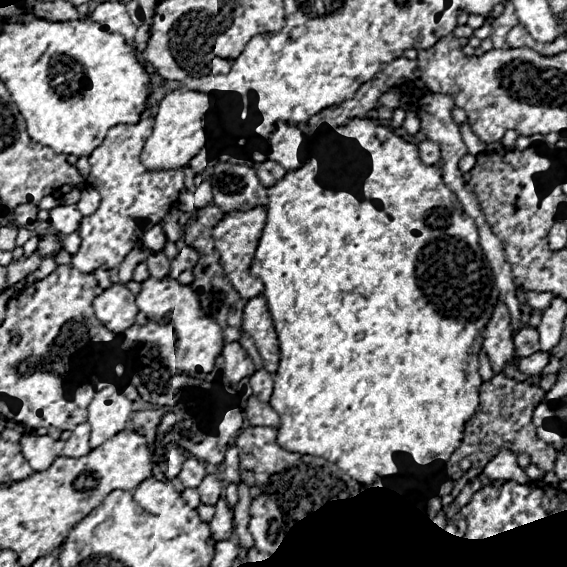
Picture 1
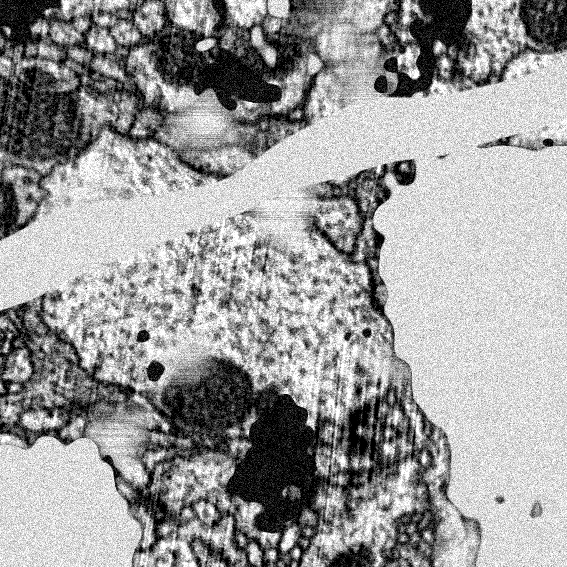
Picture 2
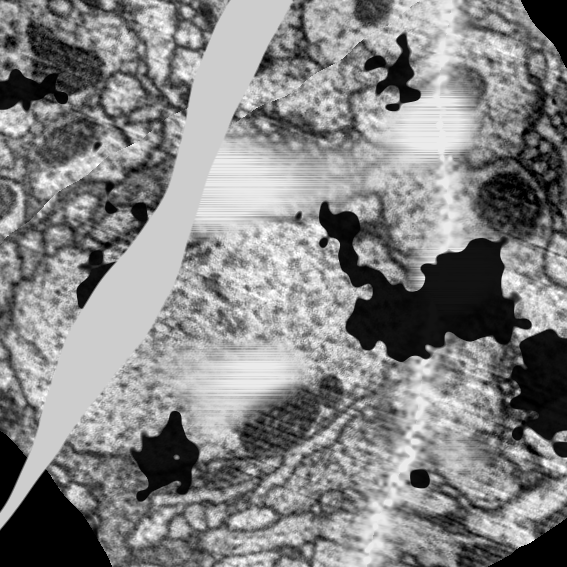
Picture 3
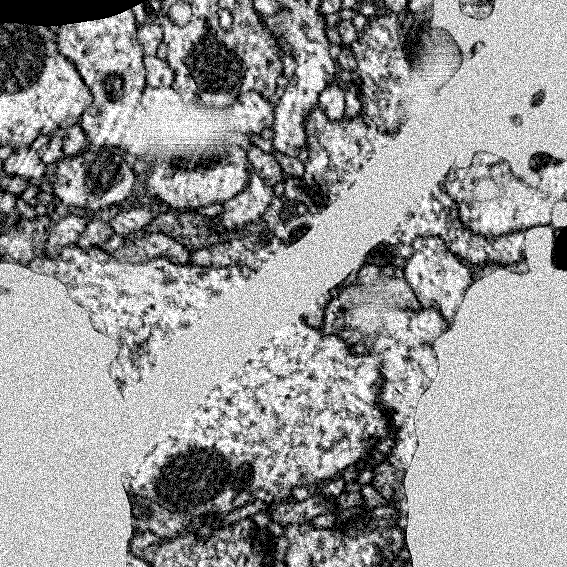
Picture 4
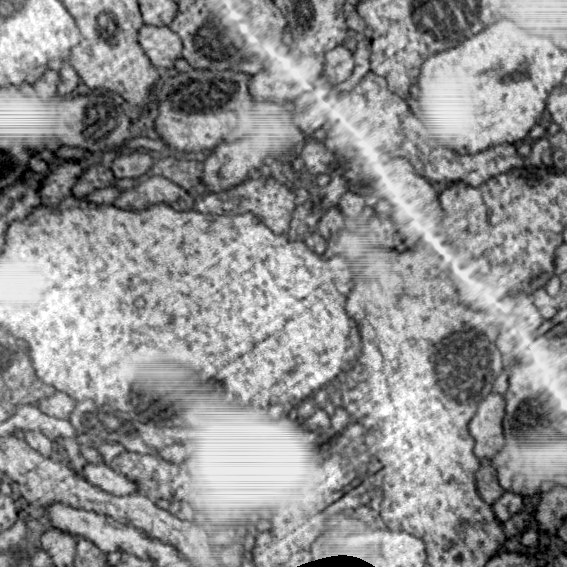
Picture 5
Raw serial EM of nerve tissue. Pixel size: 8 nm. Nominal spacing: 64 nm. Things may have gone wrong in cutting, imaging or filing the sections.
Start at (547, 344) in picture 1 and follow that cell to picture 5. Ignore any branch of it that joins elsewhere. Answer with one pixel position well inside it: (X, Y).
(112, 482)

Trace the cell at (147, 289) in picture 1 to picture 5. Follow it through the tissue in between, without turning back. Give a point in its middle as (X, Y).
(228, 164)

